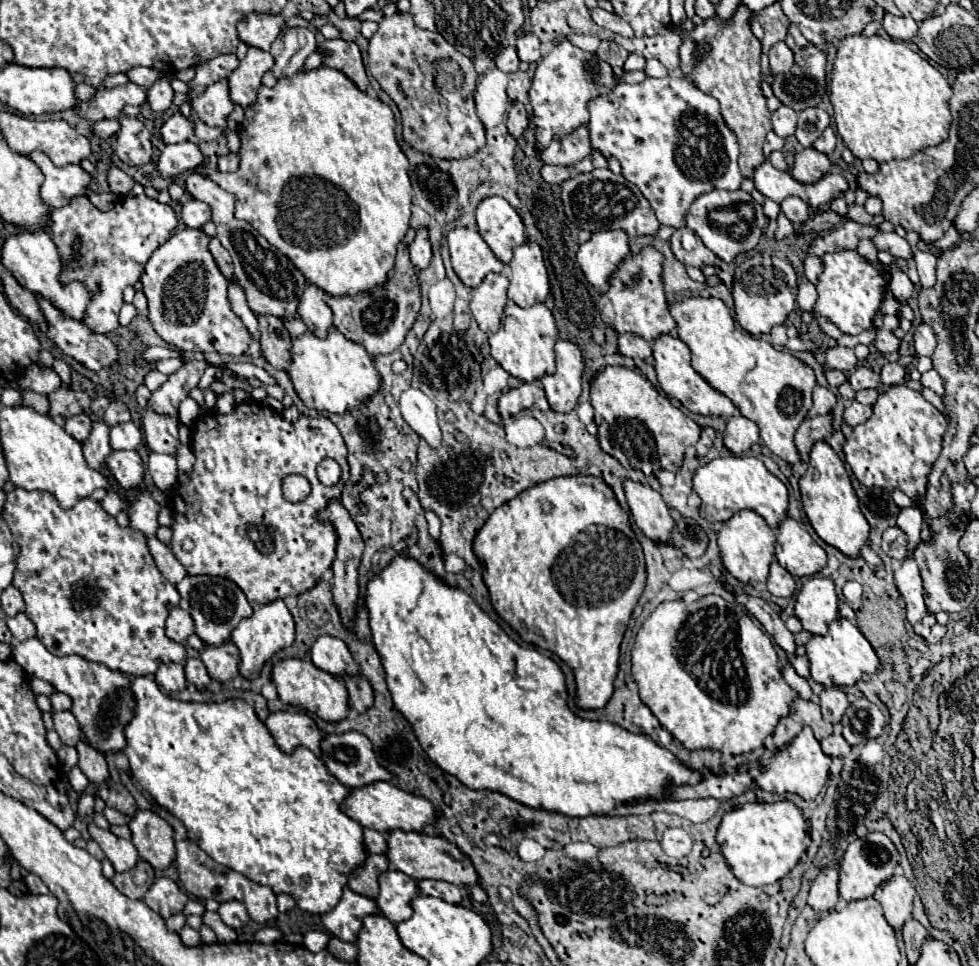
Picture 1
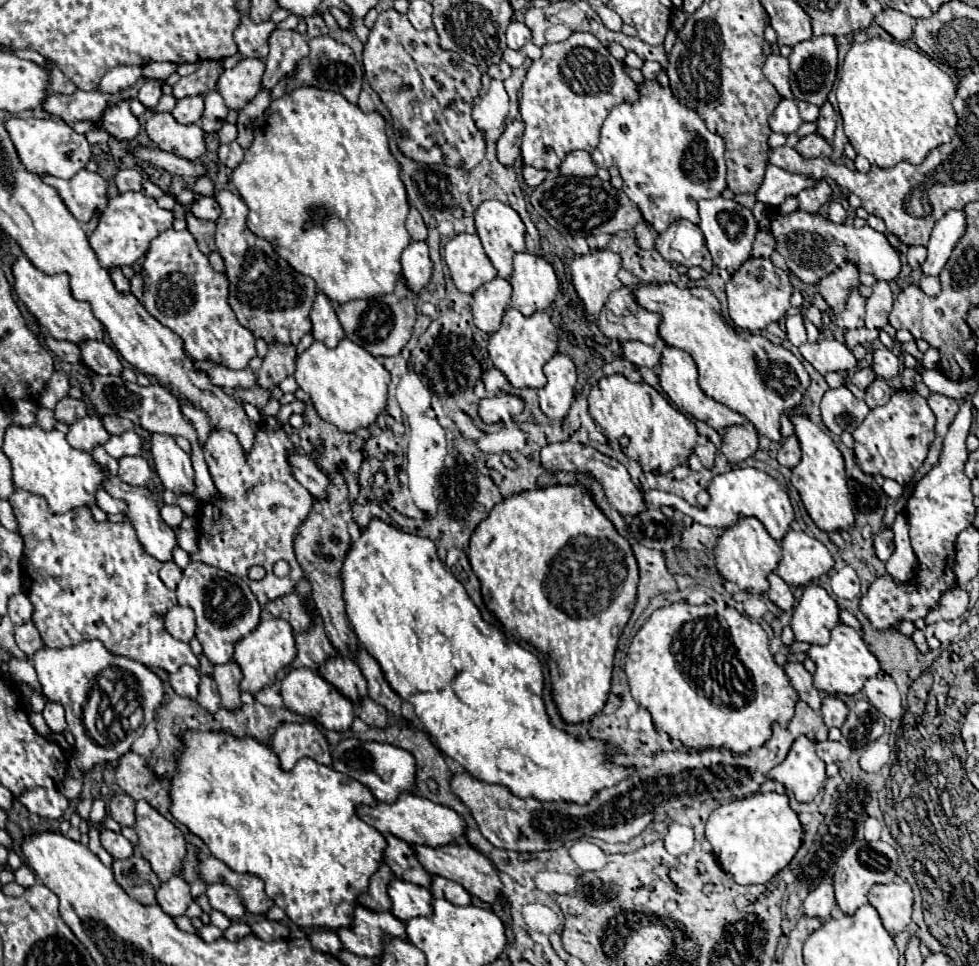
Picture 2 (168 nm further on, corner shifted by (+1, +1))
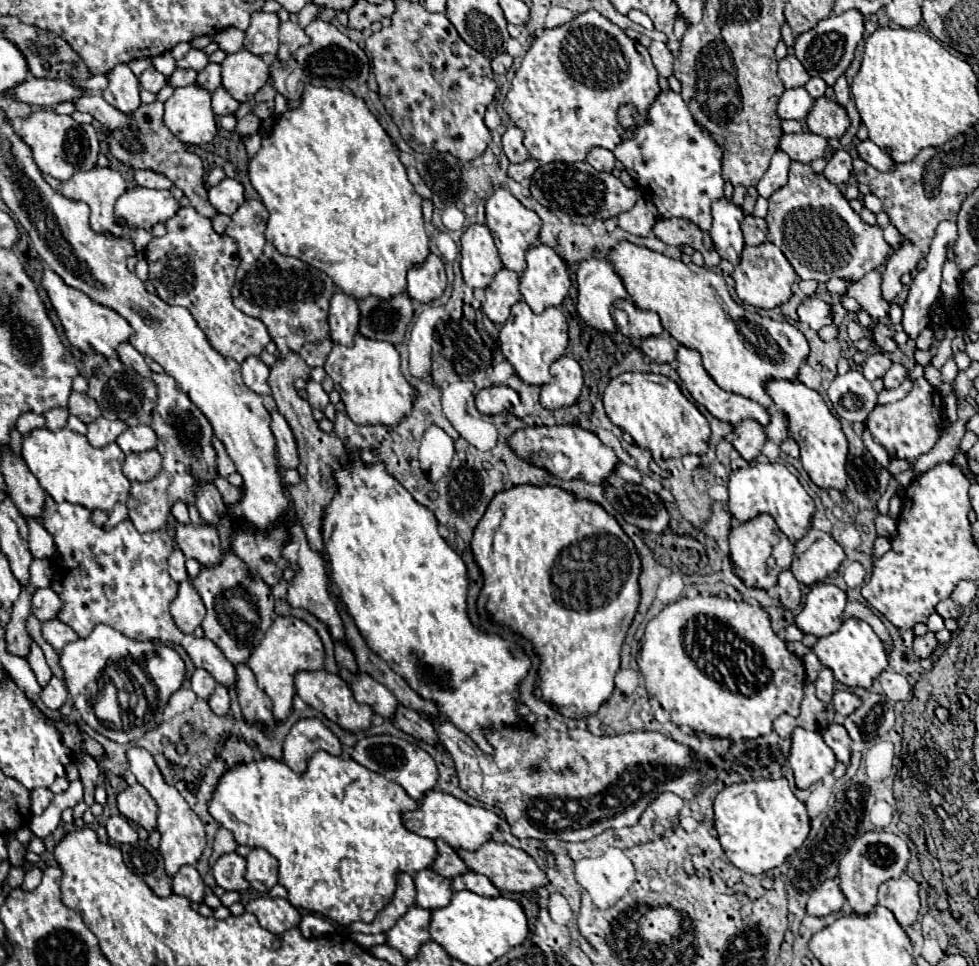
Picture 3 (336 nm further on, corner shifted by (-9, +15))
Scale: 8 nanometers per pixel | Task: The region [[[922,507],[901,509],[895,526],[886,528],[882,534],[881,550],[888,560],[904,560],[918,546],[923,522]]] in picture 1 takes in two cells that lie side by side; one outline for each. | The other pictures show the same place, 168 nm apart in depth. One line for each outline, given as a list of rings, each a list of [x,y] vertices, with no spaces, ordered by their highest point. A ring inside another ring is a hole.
[[[912,505],[909,508],[901,509],[896,521],[895,526],[898,526],[907,537],[907,555],[911,555],[921,541],[920,530],[923,522],[921,509],[922,507],[913,508]]]
[[[898,526],[886,528],[882,534],[881,550],[888,560],[904,560],[907,558],[907,537]]]

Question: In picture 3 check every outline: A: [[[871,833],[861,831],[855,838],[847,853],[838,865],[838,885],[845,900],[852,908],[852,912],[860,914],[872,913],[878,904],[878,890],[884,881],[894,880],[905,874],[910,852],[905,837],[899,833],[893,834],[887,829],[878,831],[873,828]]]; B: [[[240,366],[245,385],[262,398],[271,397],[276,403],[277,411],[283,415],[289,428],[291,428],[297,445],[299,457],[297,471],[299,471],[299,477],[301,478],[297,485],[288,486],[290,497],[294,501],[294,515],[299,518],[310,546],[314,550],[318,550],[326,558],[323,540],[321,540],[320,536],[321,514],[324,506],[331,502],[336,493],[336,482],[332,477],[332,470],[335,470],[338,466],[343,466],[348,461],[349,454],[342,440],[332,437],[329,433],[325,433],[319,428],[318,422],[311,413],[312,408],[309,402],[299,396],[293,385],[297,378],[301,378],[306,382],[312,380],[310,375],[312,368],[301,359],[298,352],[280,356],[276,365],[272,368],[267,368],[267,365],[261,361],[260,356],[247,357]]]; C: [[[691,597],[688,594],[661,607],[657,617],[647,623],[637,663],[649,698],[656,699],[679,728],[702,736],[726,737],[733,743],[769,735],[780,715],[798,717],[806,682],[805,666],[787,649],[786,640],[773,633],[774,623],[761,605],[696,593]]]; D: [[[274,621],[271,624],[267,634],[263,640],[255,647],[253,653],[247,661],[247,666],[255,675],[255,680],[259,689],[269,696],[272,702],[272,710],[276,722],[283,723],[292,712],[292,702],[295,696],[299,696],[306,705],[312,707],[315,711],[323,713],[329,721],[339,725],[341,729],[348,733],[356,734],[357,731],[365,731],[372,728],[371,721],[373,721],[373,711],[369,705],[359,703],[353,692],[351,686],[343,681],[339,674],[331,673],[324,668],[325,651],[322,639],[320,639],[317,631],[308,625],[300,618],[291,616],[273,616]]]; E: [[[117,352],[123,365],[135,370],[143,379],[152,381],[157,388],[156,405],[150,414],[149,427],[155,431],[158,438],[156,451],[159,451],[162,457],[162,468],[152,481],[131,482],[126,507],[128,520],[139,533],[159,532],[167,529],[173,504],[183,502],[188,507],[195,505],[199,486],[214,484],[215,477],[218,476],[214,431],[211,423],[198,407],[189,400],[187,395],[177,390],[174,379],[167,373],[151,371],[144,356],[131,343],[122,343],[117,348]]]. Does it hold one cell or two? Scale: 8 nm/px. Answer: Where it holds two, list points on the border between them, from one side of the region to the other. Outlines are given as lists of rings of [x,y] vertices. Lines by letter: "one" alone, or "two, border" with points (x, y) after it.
A: one
B: two, border (270, 368), (267, 382), (271, 396)
C: one
D: two, border (323, 668), (300, 670), (293, 677), (296, 695)
E: one

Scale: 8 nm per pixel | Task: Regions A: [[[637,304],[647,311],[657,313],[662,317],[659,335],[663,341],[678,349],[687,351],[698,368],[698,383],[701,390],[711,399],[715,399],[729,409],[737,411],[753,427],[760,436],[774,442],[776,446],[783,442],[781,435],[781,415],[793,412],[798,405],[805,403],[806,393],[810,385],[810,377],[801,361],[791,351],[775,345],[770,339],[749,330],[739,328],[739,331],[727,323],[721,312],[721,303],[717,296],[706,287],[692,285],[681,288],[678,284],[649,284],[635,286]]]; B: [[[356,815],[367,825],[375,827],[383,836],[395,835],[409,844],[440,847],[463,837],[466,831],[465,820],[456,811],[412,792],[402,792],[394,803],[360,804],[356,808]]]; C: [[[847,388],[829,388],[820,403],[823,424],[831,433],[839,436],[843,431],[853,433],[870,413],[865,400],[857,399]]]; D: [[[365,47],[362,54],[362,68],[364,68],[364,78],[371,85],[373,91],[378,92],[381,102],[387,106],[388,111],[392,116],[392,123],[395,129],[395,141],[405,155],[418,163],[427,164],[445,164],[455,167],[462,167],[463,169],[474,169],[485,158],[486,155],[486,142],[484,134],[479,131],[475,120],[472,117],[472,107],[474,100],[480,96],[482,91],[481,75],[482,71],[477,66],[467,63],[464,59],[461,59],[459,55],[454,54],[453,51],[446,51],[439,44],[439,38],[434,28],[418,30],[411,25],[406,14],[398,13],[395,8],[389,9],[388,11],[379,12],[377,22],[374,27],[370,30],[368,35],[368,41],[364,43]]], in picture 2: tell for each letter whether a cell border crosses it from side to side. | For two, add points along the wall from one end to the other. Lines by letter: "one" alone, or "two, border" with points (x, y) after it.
A: one
B: one
C: one
D: one

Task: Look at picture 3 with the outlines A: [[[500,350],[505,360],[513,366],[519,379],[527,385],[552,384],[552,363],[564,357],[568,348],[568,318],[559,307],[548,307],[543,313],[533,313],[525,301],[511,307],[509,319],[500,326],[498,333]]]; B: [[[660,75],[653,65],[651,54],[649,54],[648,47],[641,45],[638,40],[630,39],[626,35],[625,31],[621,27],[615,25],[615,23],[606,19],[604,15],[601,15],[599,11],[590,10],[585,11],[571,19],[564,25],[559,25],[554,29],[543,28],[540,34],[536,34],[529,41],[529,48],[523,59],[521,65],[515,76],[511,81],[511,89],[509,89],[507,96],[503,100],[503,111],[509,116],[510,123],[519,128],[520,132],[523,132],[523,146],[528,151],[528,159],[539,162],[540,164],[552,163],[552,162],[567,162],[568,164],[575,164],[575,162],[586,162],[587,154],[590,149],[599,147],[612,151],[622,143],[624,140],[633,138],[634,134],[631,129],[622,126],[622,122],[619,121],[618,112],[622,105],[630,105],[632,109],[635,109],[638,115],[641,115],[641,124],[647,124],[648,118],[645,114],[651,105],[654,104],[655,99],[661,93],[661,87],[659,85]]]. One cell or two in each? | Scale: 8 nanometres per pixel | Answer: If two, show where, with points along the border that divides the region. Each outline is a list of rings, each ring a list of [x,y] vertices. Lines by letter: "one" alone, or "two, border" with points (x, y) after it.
A: one
B: one

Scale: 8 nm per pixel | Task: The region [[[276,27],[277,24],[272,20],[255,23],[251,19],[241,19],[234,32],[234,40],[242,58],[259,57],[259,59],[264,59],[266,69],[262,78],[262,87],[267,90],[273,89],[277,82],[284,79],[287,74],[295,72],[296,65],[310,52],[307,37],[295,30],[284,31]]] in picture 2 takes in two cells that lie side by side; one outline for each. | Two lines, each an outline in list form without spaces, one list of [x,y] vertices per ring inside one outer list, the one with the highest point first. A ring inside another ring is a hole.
[[[241,19],[234,32],[234,40],[242,58],[266,59],[270,50],[269,37],[276,27],[272,20],[255,23],[251,19]]]
[[[275,28],[269,37],[269,53],[264,63],[266,66],[262,78],[262,87],[273,89],[280,79],[295,72],[296,65],[309,55],[310,47],[307,37],[295,30]]]

